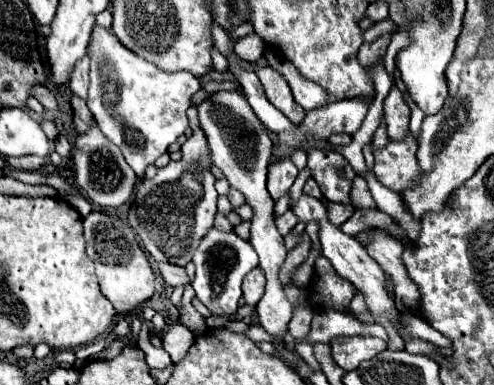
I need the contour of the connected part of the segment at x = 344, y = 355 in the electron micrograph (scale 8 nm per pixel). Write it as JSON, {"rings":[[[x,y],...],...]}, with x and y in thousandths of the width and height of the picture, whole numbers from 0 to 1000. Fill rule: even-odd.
{"rings":[[[682,873],[666,894],[674,935],[690,956],[719,956],[735,935],[747,935],[783,904],[783,894],[763,888],[759,873]]]}

